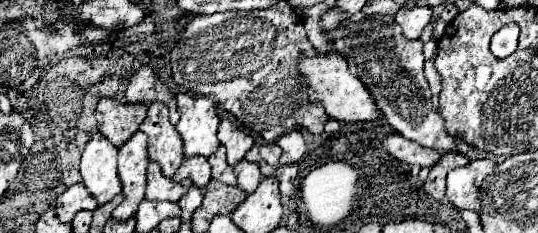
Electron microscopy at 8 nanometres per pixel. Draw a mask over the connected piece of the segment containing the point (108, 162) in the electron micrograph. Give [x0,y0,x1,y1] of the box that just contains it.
[80,133,122,205]

